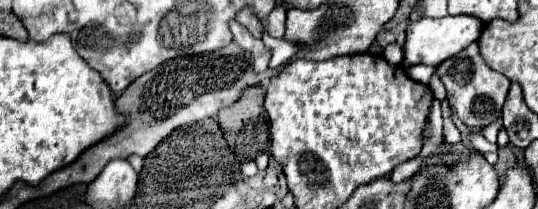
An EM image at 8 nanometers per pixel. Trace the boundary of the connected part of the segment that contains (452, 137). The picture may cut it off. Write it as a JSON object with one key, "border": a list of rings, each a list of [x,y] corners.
{"border":[[[447,98],[441,102],[441,106],[445,107],[445,111],[443,111],[443,139],[445,139],[445,143],[449,143],[449,145],[457,145],[459,141],[461,141],[461,133],[459,133],[459,129],[455,127],[455,123],[453,123],[453,119],[451,119],[451,113],[449,113],[449,103]]]}

